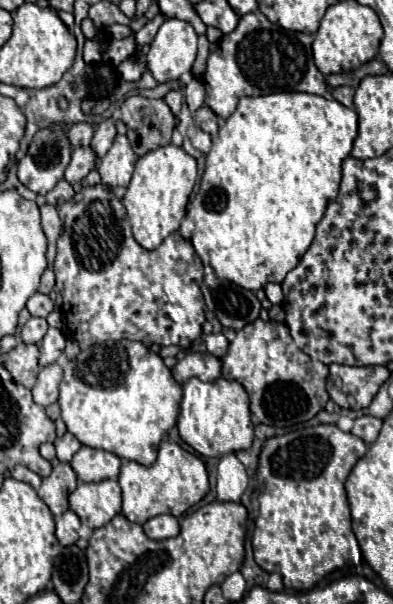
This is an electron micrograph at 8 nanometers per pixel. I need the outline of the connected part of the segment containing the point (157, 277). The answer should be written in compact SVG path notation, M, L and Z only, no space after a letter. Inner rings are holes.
M106 185L80 189L72 201L58 209L58 213L62 219L62 233L56 243L58 257L54 261L56 289L62 293L62 317L80 349L88 349L94 343L104 343L110 339L134 339L146 347L190 347L190 343L202 335L204 297L200 285L204 273L202 261L190 241L182 239L180 243L178 237L174 239L174 235L170 235L160 249L144 251L144 247L140 247L132 237L132 227L122 201ZM180 259L188 263L188 273L184 277L172 273L172 267Z

